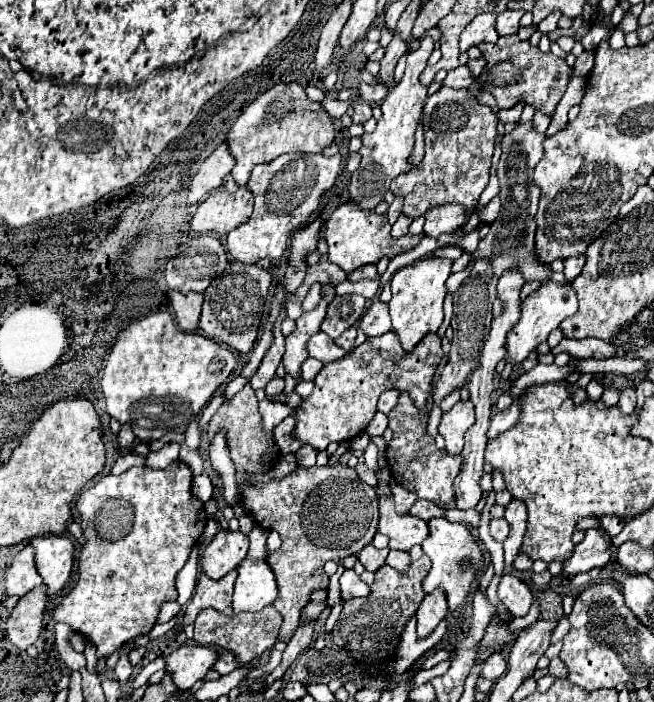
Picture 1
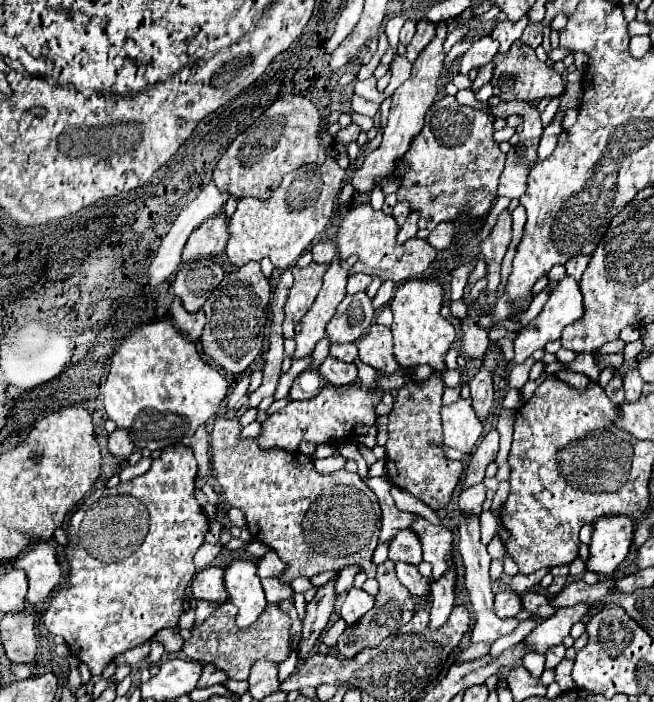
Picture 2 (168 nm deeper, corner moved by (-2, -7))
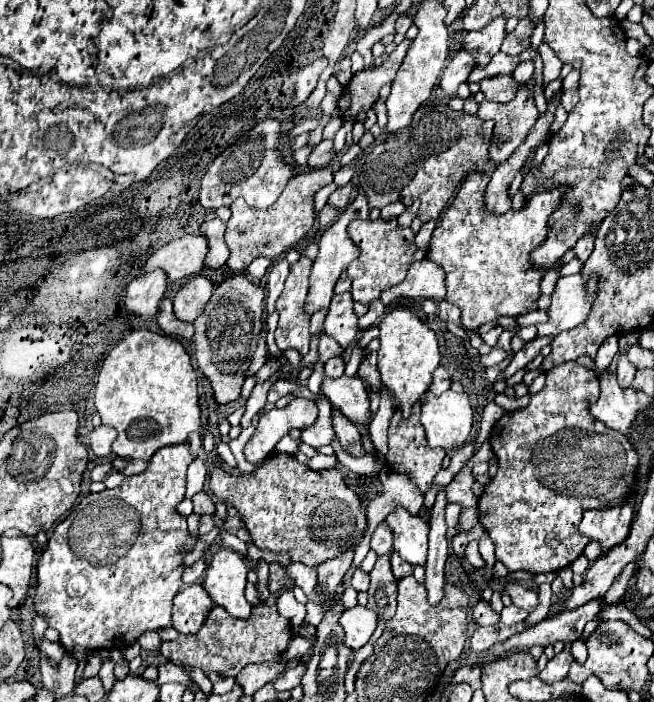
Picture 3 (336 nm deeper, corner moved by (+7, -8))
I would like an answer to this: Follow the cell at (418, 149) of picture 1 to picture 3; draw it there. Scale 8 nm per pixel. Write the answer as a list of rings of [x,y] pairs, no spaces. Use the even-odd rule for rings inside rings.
[[[358,194],[338,216],[338,220],[324,230],[318,246],[320,246],[320,254],[318,258],[314,260],[314,266],[312,266],[312,274],[310,274],[310,290],[308,290],[308,298],[306,298],[306,312],[310,312],[310,316],[322,308],[328,308],[332,296],[334,296],[334,284],[338,282],[340,274],[344,272],[344,268],[360,254],[358,248],[352,244],[352,240],[348,238],[346,234],[346,226],[350,220],[354,218],[368,218],[368,212],[370,212],[370,206],[368,206],[368,198],[364,194]]]

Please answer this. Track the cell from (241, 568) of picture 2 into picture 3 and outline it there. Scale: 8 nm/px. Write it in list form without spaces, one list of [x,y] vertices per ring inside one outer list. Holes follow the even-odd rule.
[[[228,548],[216,552],[206,570],[204,590],[210,594],[214,604],[224,606],[226,612],[234,618],[248,618],[254,608],[244,594],[246,574],[246,560]]]

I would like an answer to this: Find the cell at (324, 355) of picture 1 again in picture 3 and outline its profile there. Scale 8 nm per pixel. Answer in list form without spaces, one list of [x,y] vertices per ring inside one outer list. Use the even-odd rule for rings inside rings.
[[[326,376],[322,382],[322,392],[352,422],[356,424],[370,422],[368,392],[366,388],[362,388],[362,380],[358,376],[340,376],[340,378]]]

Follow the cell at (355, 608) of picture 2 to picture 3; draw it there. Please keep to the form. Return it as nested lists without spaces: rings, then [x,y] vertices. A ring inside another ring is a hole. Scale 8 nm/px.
[[[366,606],[346,608],[340,616],[340,626],[344,628],[344,644],[352,650],[362,648],[376,630],[376,624],[376,612],[368,610]]]

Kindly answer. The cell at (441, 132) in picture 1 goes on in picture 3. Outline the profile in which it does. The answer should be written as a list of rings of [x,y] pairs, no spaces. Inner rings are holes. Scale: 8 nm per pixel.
[[[424,104],[414,112],[412,124],[404,132],[400,132],[398,138],[384,140],[364,154],[364,168],[362,162],[358,166],[358,184],[368,196],[370,208],[384,208],[386,204],[396,200],[400,200],[404,206],[410,206],[414,200],[420,200],[420,222],[424,224],[428,220],[438,220],[452,196],[458,192],[460,184],[468,178],[468,174],[482,170],[482,164],[490,162],[488,148],[492,128],[492,120],[480,120],[478,116],[456,112],[446,104]]]

